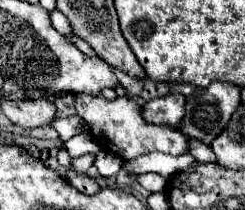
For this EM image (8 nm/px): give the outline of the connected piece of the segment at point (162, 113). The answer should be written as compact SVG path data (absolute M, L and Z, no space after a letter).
M165 95L143 105L143 119L155 125L169 125L177 127L181 117L185 115L185 97L183 95Z

